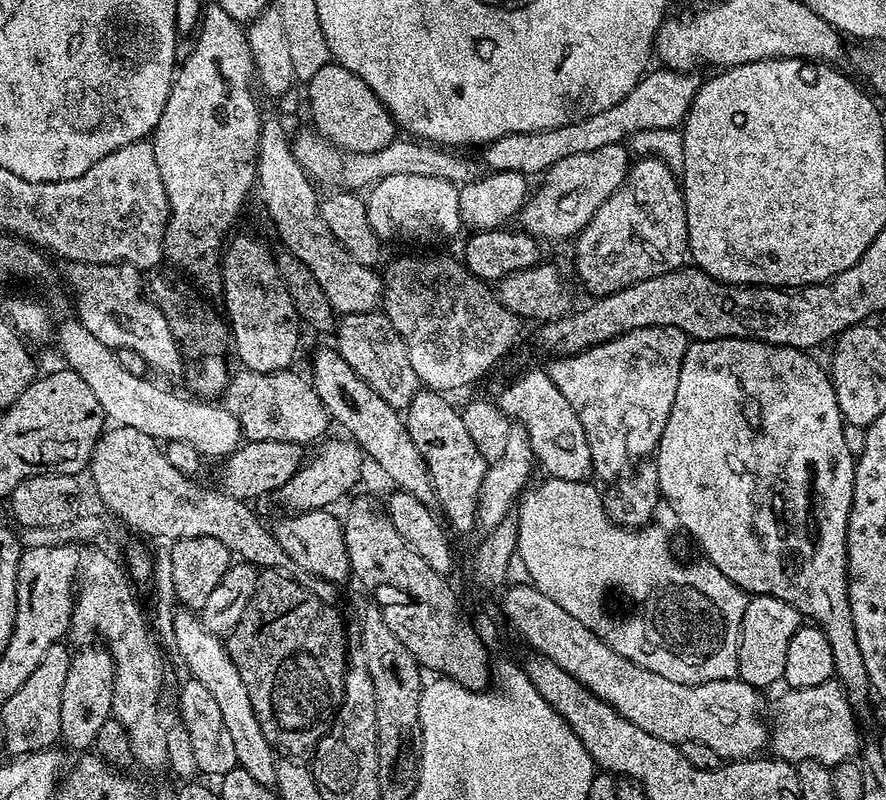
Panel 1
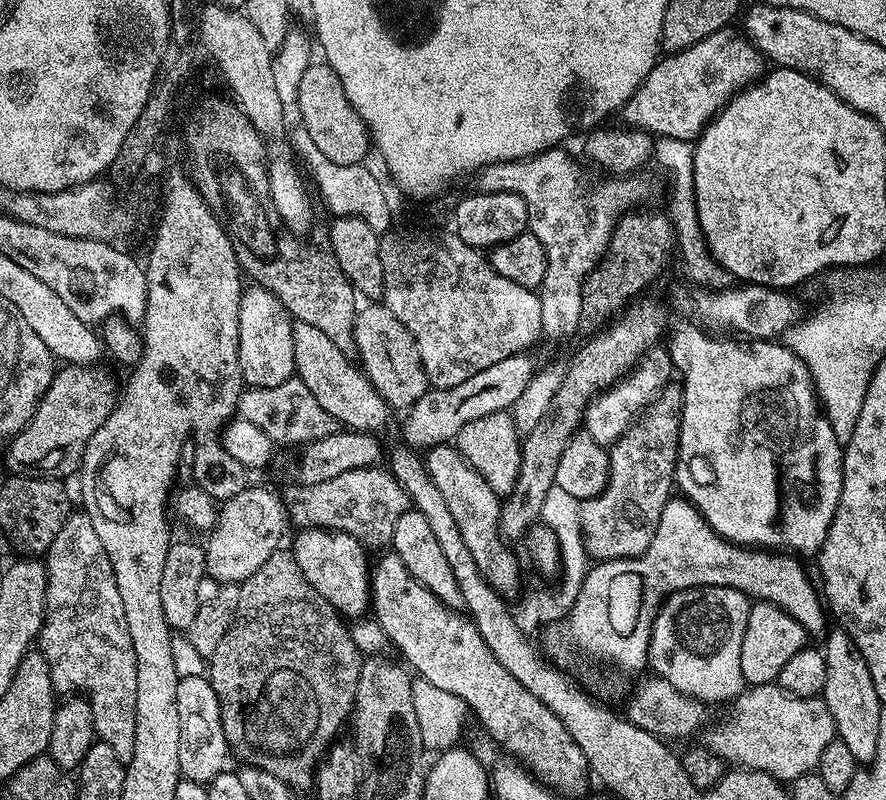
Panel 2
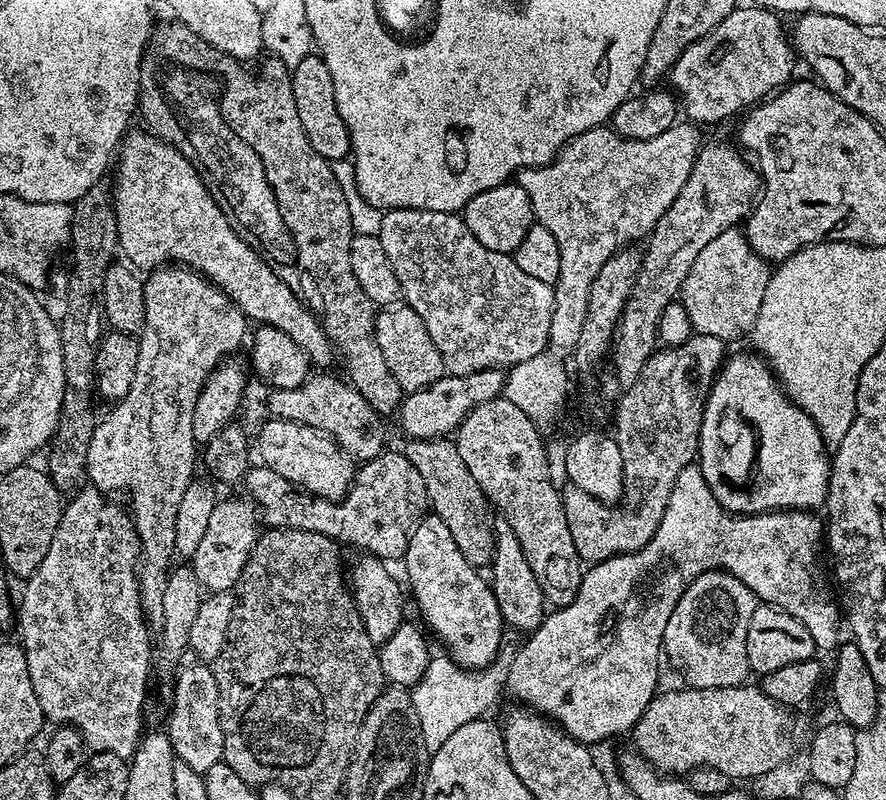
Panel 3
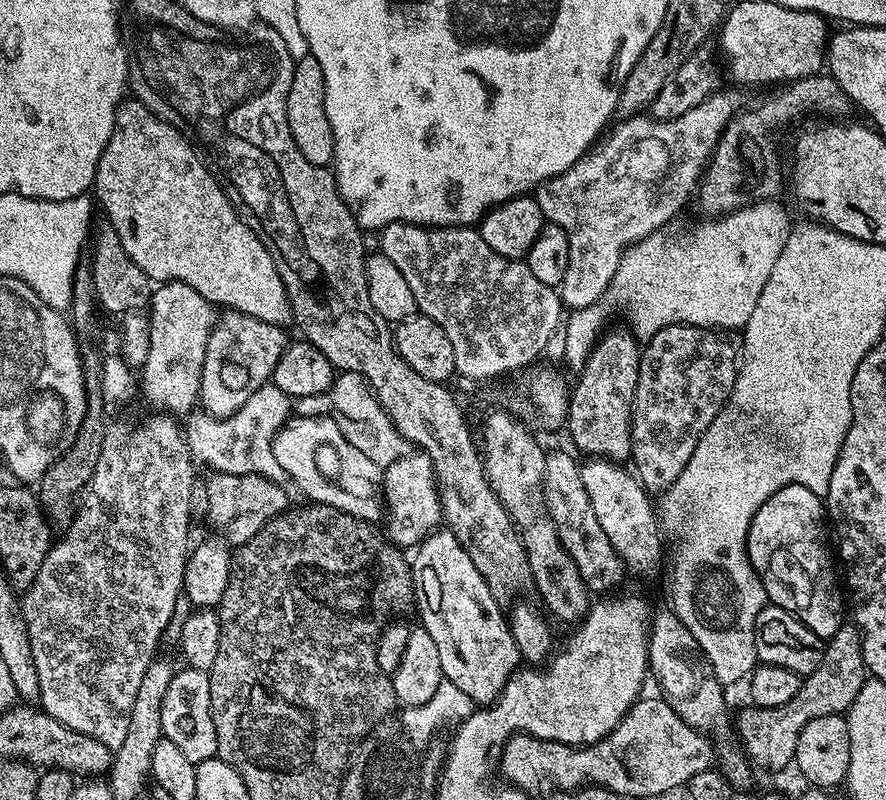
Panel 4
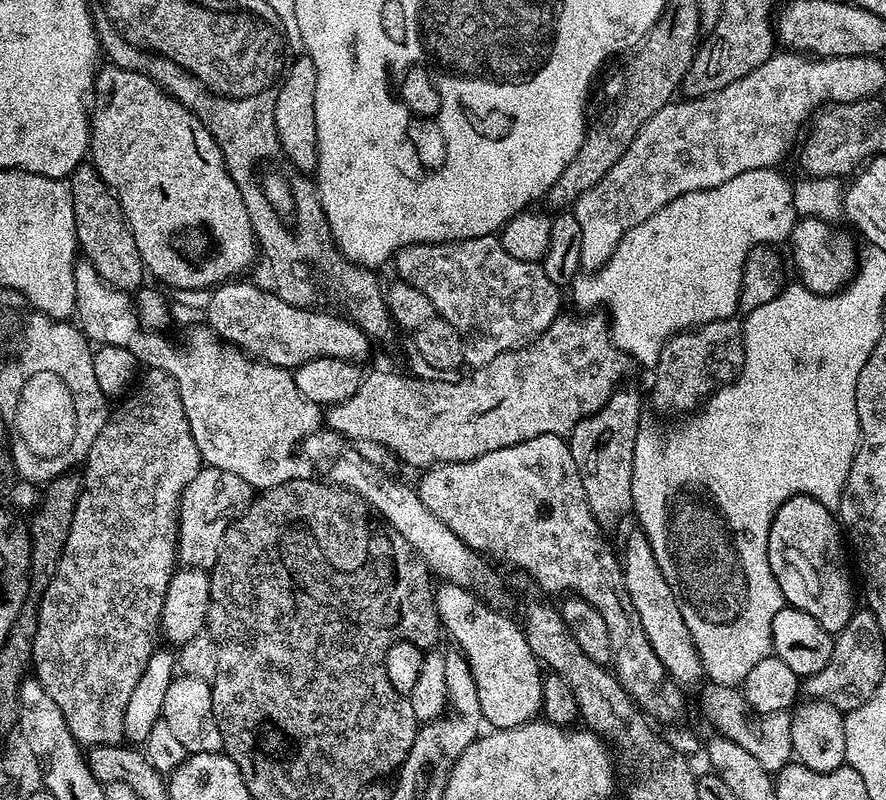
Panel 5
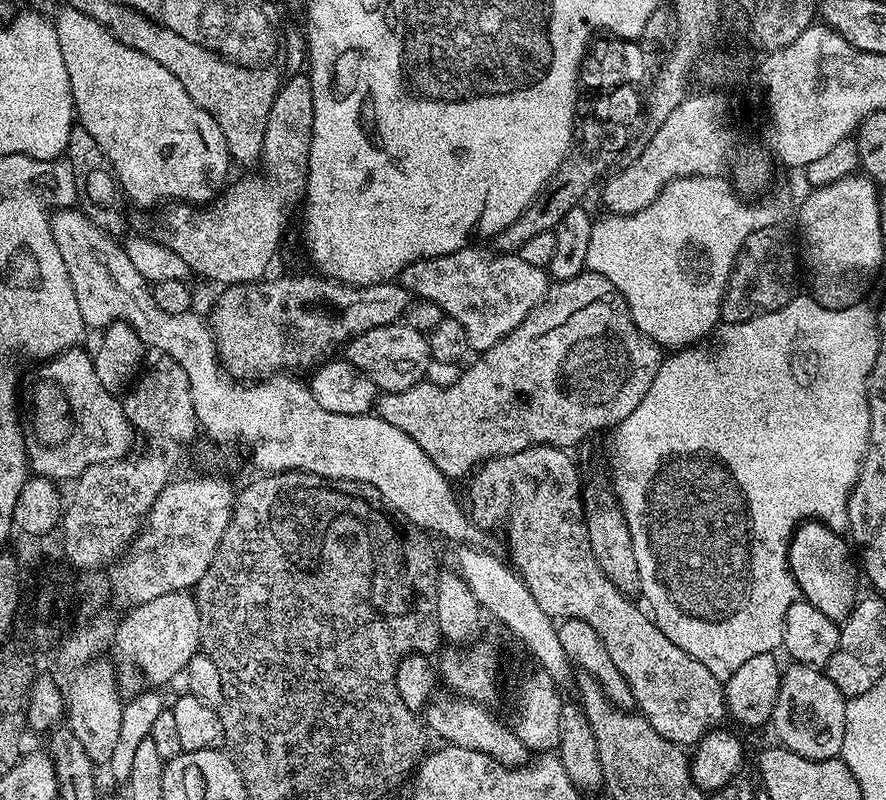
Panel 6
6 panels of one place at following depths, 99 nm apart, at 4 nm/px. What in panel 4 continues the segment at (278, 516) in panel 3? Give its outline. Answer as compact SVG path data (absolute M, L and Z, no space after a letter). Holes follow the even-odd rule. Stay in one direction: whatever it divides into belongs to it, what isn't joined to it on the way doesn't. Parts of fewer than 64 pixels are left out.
M412 450L407 456L387 465L383 471L383 507L388 520L386 535L401 550L415 549L442 520L440 495L436 489L436 475L432 473L430 458L425 452ZM212 472L206 481L208 506L208 520L213 524L215 531L228 541L229 545L239 546L246 543L266 522L275 516L287 512L290 507L288 496L279 487L275 480L267 480L261 476L250 474L226 474L225 472Z

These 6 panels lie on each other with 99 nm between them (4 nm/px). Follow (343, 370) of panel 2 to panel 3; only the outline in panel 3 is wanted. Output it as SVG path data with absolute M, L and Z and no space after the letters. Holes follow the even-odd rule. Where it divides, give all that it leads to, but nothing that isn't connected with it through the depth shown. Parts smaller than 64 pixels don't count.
M147 130L129 131L120 141L118 159L114 164L112 205L116 208L118 218L118 252L121 257L125 256L123 259L133 269L155 270L175 262L199 272L222 289L244 311L249 321L257 320L257 325L282 330L282 334L287 334L294 343L302 346L313 365L328 364L334 360L332 343L324 333L324 327L321 326L318 317L309 308L304 307L304 303L294 294L294 290L290 290L290 286L286 286L286 282L282 282L282 278L278 278L274 270L270 270L270 266L260 253L253 250L233 230L226 214L222 214L218 202L214 202L214 198L208 192L208 185L200 171L174 146L158 139Z

